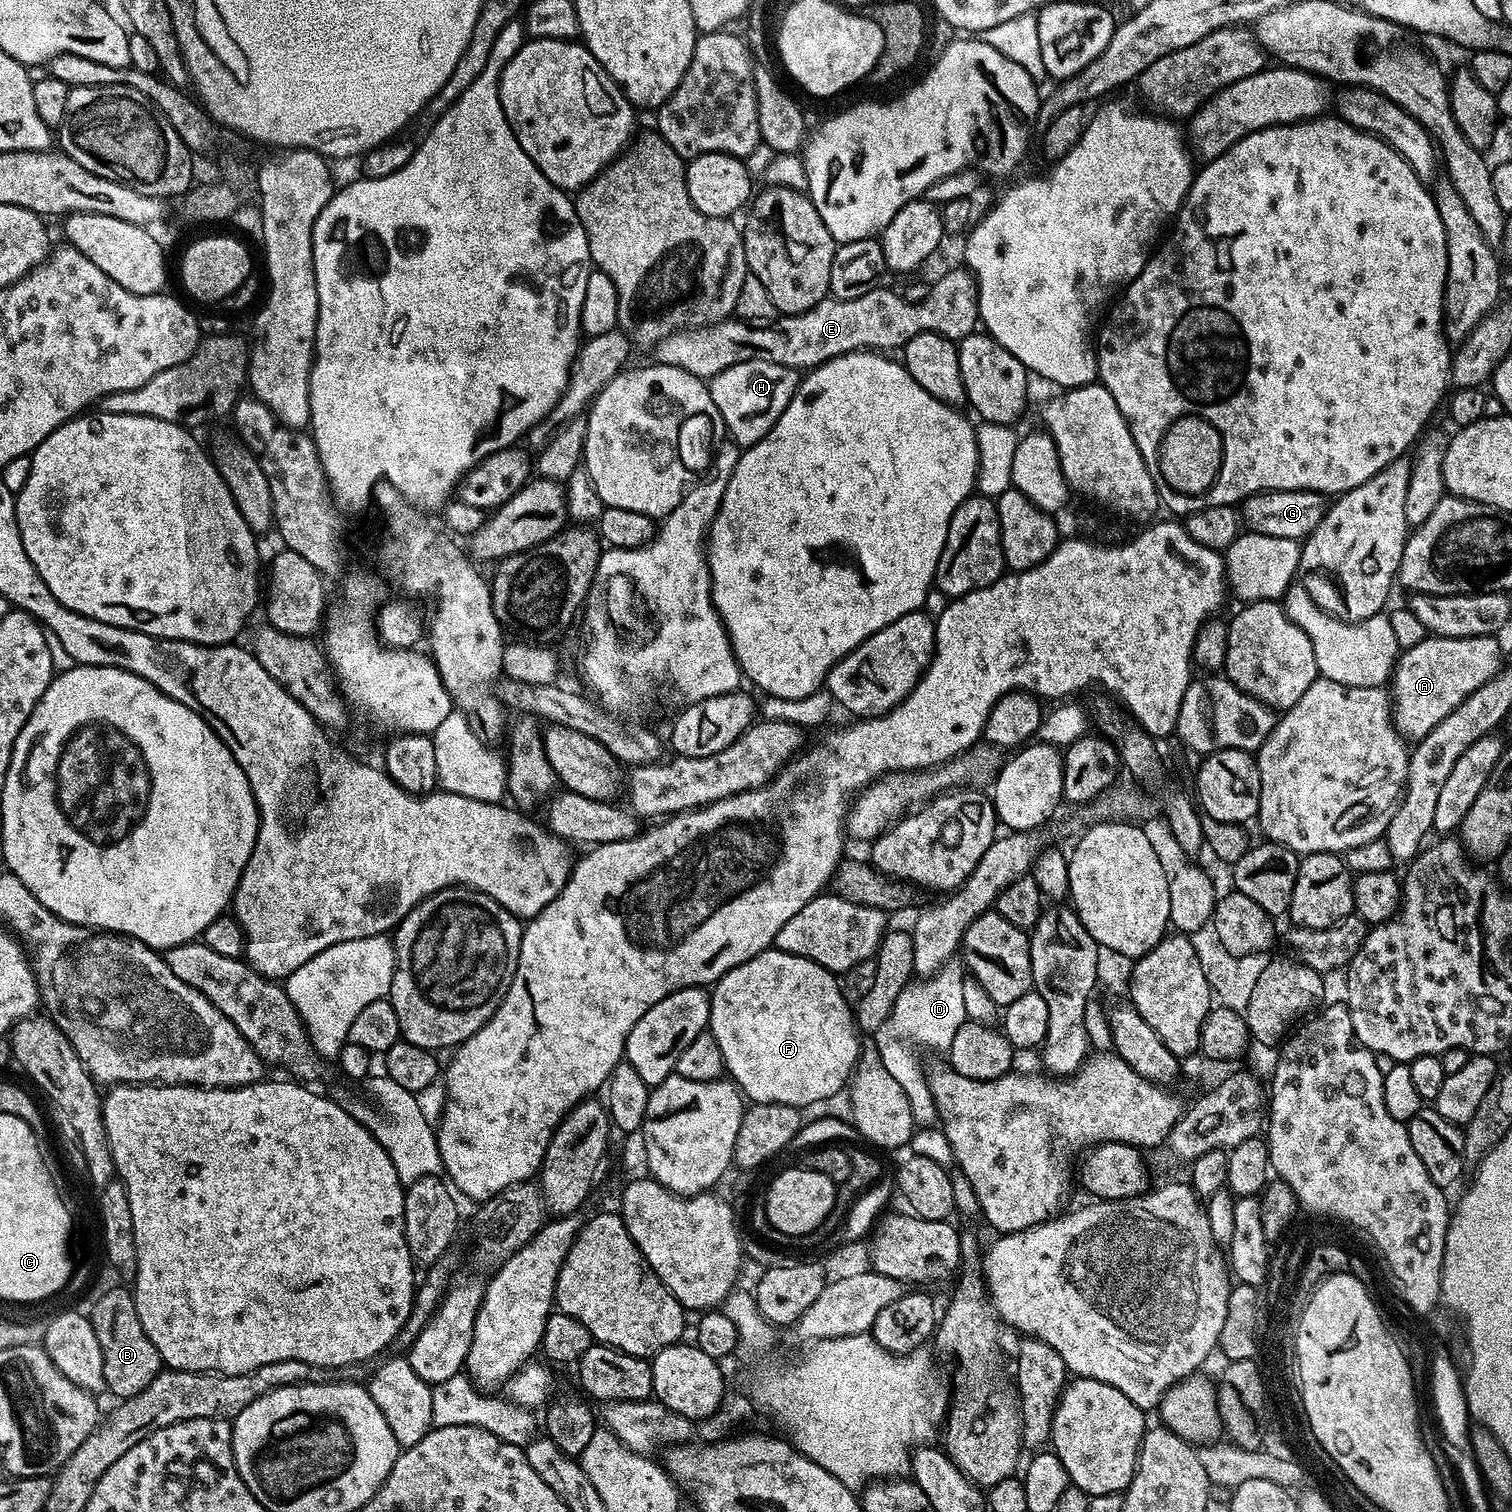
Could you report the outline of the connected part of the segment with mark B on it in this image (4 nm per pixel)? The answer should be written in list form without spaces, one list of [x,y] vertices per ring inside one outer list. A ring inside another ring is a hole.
[[[121,1286],[103,1294],[91,1305],[90,1319],[94,1334],[98,1334],[98,1346],[102,1346],[102,1370],[104,1386],[120,1400],[136,1396],[162,1371],[162,1361],[154,1342],[146,1338],[142,1321],[138,1318],[135,1295],[127,1287]]]

